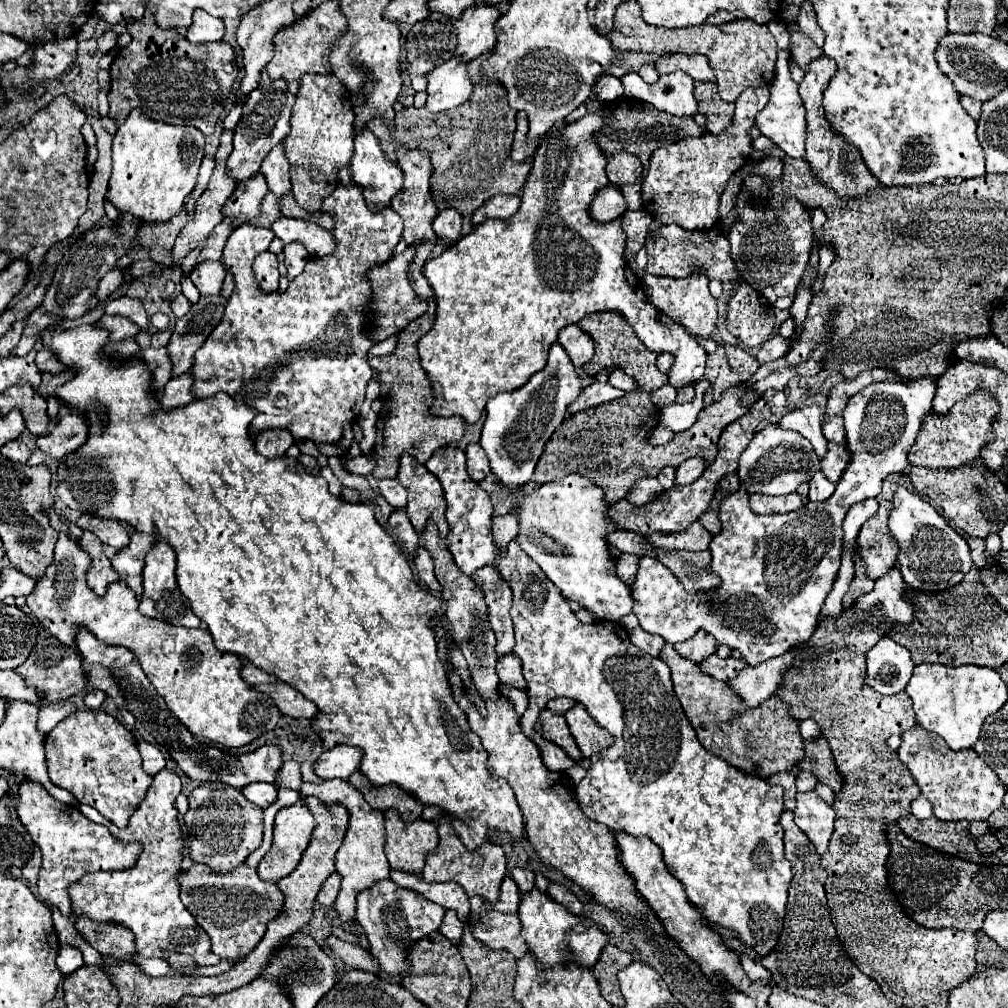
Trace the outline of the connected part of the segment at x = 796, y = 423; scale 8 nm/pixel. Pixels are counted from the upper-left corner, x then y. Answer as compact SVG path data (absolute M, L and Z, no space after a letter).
M809 405L805 409L795 409L795 411L787 413L779 421L779 427L801 433L805 439L811 441L811 445L813 445L815 453L819 455L819 459L825 457L825 453L827 453L827 439L821 433L821 407Z

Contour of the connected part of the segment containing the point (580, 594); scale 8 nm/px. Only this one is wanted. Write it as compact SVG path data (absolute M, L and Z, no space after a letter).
M569 475L557 483L545 483L513 503L519 519L517 545L541 567L541 571L559 587L565 599L579 603L597 619L619 621L631 613L633 597L627 585L615 573L615 559L609 557L607 535L615 527L607 519L603 491L583 475Z

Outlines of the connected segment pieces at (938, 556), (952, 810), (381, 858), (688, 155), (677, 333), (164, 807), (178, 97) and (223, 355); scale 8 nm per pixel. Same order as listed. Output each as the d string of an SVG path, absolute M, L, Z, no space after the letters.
M905 487L895 489L893 511L889 515L889 533L899 547L899 571L905 583L913 589L943 591L957 585L973 567L967 541L949 527L949 523L933 509L929 501Z
M919 725L901 733L901 745L897 749L899 761L911 771L921 793L929 799L933 815L941 821L981 821L1003 805L1007 787L997 779L973 749L951 751L945 741Z
M341 779L323 781L321 787L301 787L299 793L303 797L315 795L327 803L343 803L349 809L349 831L341 849L335 855L335 867L341 877L341 889L335 899L335 913L341 923L351 923L355 921L355 897L361 891L371 889L375 883L389 879L389 873L391 873L389 861L383 853L383 813L379 813L377 809L371 809L363 801L363 797L359 797L359 793L355 793L355 789L351 789L351 785Z
M751 87L735 101L735 115L731 125L719 135L703 133L701 137L687 137L667 147L655 149L651 167L641 185L643 209L663 225L679 225L689 231L711 229L719 221L719 193L723 193L729 177L737 173L751 155L749 129L753 117L767 105L769 87Z
M607 111L589 113L577 123L565 125L561 131L545 137L535 151L533 167L521 195L521 207L511 219L485 221L457 245L445 249L439 257L433 257L423 265L421 273L437 297L435 323L419 339L419 359L431 381L435 397L429 407L431 415L457 415L465 423L477 423L491 397L523 387L533 373L547 365L547 353L557 341L559 329L597 311L623 313L647 349L671 353L675 363L669 369L669 385L675 389L683 389L703 377L707 359L703 347L685 331L683 325L675 323L647 301L639 277L633 277L627 267L623 259L625 237L621 231L621 219L611 225L595 225L591 223L591 217L587 217L591 197L595 197L599 187L609 183L605 175L607 159L593 139L593 133L603 127L605 113Z
M135 729L133 733L137 737L137 747L143 757L145 773L155 777L145 801L131 817L129 827L115 827L95 807L81 805L81 813L89 821L105 825L115 839L123 843L141 843L143 851L137 863L129 869L117 873L89 873L83 875L77 883L69 885L71 915L87 917L97 923L117 923L131 929L135 935L135 949L143 957L163 957L163 951L173 951L191 955L197 965L217 965L219 957L211 951L211 941L207 933L199 929L199 925L179 899L177 873L181 869L181 827L177 823L175 797L181 791L181 779L165 769L165 757L155 745L147 743L141 735L137 735Z
M151 13L143 21L129 21L127 31L133 41L119 51L109 69L109 117L115 125L119 127L131 109L139 109L153 121L193 125L203 135L211 135L239 75L233 47L225 41L191 45L175 29L159 29Z
M353 185L353 187L347 187L347 189L341 189L337 187L325 201L323 201L323 213L331 215L333 221L335 221L335 227L333 227L333 237L335 237L335 243L337 243L337 249L335 253L331 255L325 255L325 257L311 257L305 265L305 271L289 283L289 291L287 293L261 293L259 287L257 287L257 281L255 281L255 275L253 275L253 259L257 257L261 252L268 250L269 245L275 237L271 229L257 227L257 225L239 225L237 229L233 229L233 233L229 235L227 239L227 245L225 245L225 251L223 251L223 265L225 269L233 275L233 281L235 281L235 289L233 289L233 295L225 307L225 315L221 319L221 323L211 331L211 335L207 337L207 341L203 343L203 347L195 353L195 363L191 367L191 375L193 375L193 387L191 387L191 393L195 399L205 399L205 397L213 397L215 393L227 393L227 395L233 395L235 401L243 401L245 405L257 409L257 417L251 421L251 433L257 429L257 433L265 431L265 429L287 429L295 441L315 441L315 443L339 443L341 437L343 437L343 423L345 421L351 421L359 417L359 409L365 401L365 387L371 379L371 367L367 365L367 351L373 347L373 341L367 341L367 337L363 337L363 321L367 321L367 313L363 313L363 309L367 309L367 301L371 301L371 287L367 285L367 271L377 265L379 261L385 261L381 259L381 253L387 253L387 251L393 251L393 247L399 243L401 239L401 233L403 233L403 219L393 211L393 209L383 209L383 213L369 213L371 209L367 209L367 203L363 201L363 193L359 193L359 187Z

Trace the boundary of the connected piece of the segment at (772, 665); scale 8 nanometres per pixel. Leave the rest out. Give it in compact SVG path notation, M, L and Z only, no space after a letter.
M789 651L781 657L761 663L757 667L745 667L739 673L739 677L729 679L727 685L747 707L757 707L775 693L777 683L781 681L783 673L787 671L787 663L791 663L791 661L795 661L795 657Z

